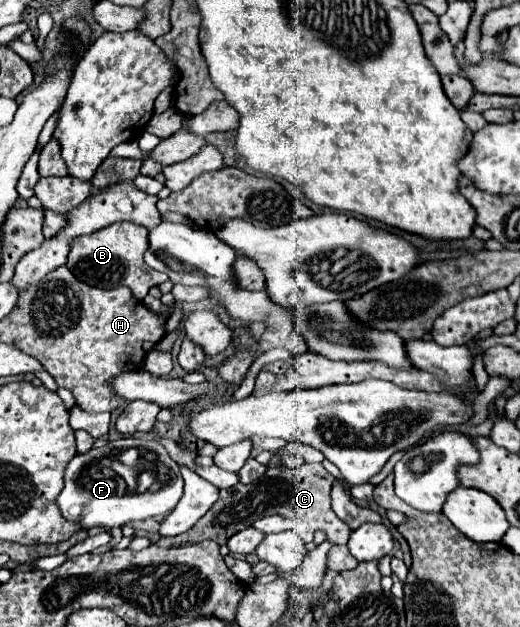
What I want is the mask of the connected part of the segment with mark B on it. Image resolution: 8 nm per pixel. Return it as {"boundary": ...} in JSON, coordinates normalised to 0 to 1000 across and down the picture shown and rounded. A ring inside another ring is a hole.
{"boundary":[[[225,354],[206,364],[194,364],[190,370],[179,370],[171,376],[152,376],[140,386],[140,396],[129,411],[129,427],[156,443],[171,456],[187,459],[229,459],[248,456],[256,472],[263,478],[275,478],[287,466],[287,459],[317,450],[325,440],[306,437],[290,427],[279,427],[275,405],[283,399],[283,364],[256,357],[256,354]]]}

